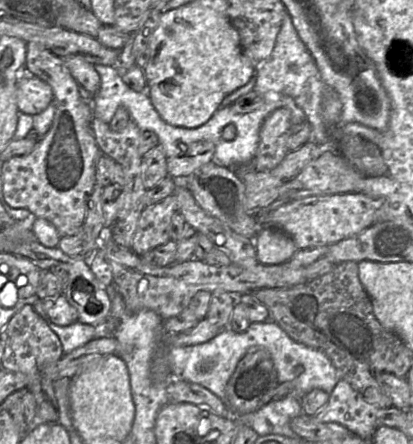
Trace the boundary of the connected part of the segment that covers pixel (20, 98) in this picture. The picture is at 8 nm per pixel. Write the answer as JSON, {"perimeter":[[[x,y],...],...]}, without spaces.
{"perimeter":[[[26,72],[20,74],[16,86],[16,103],[20,113],[31,116],[44,111],[54,100],[51,86]]]}

